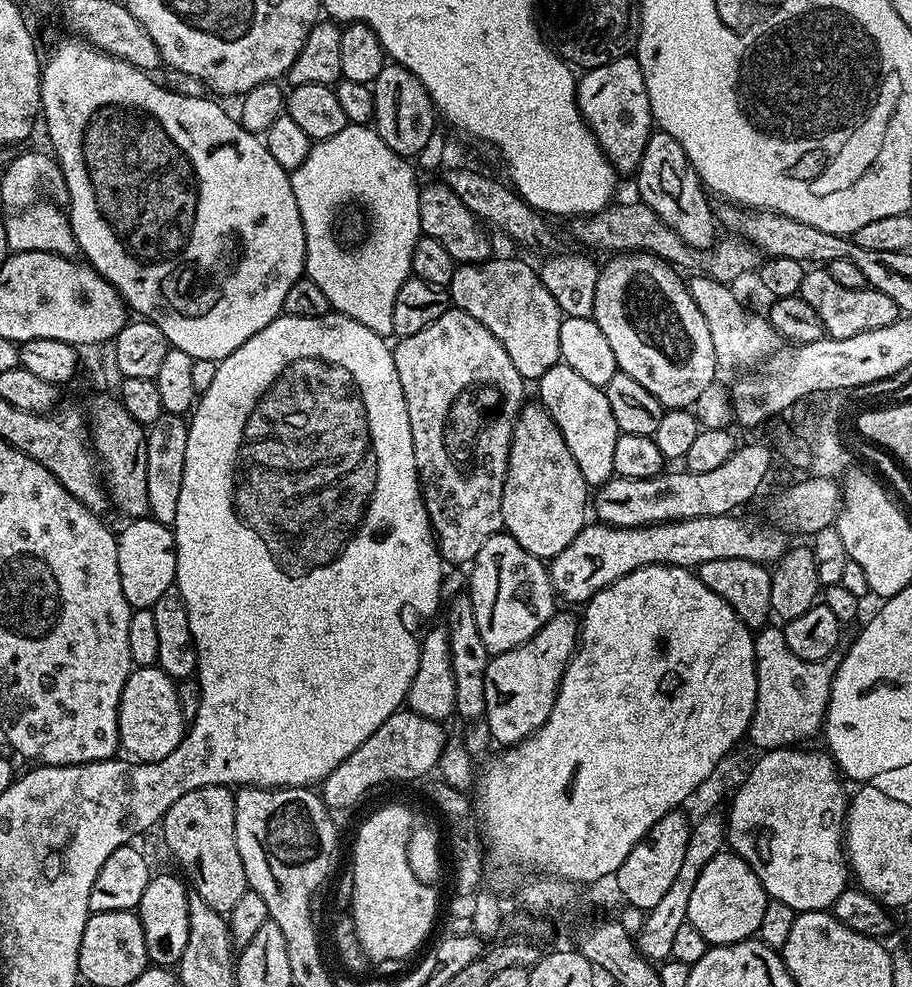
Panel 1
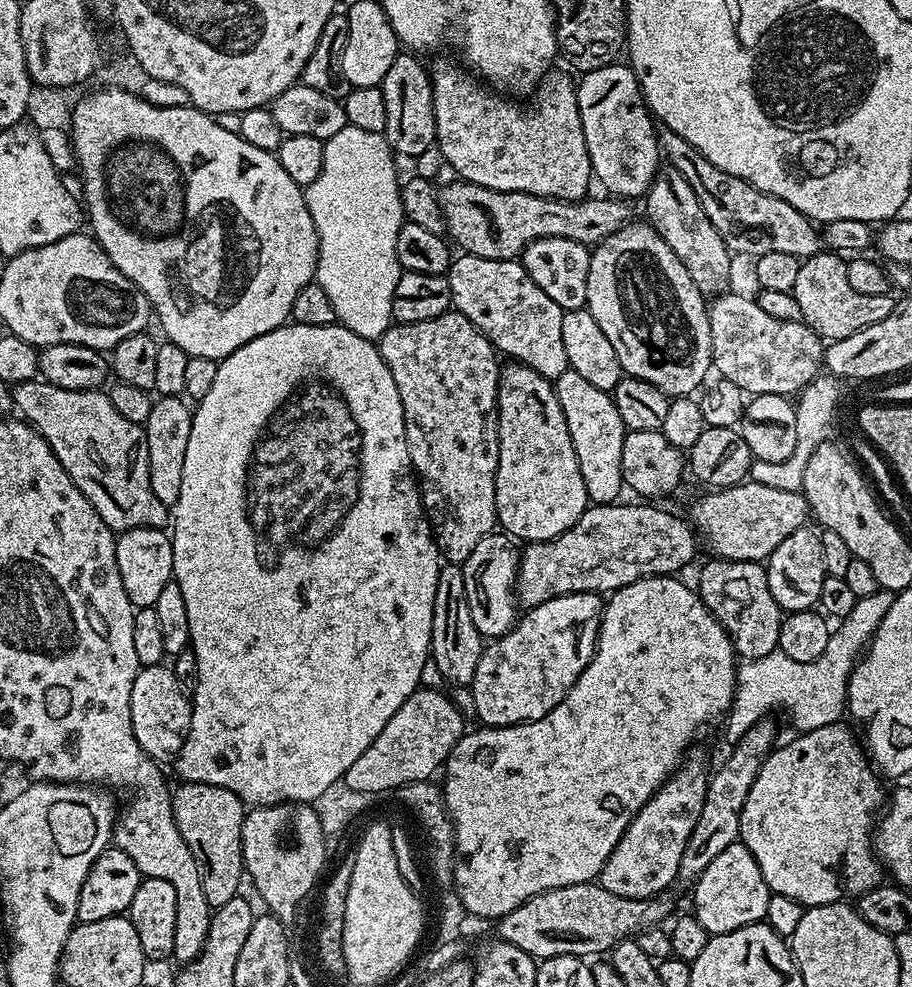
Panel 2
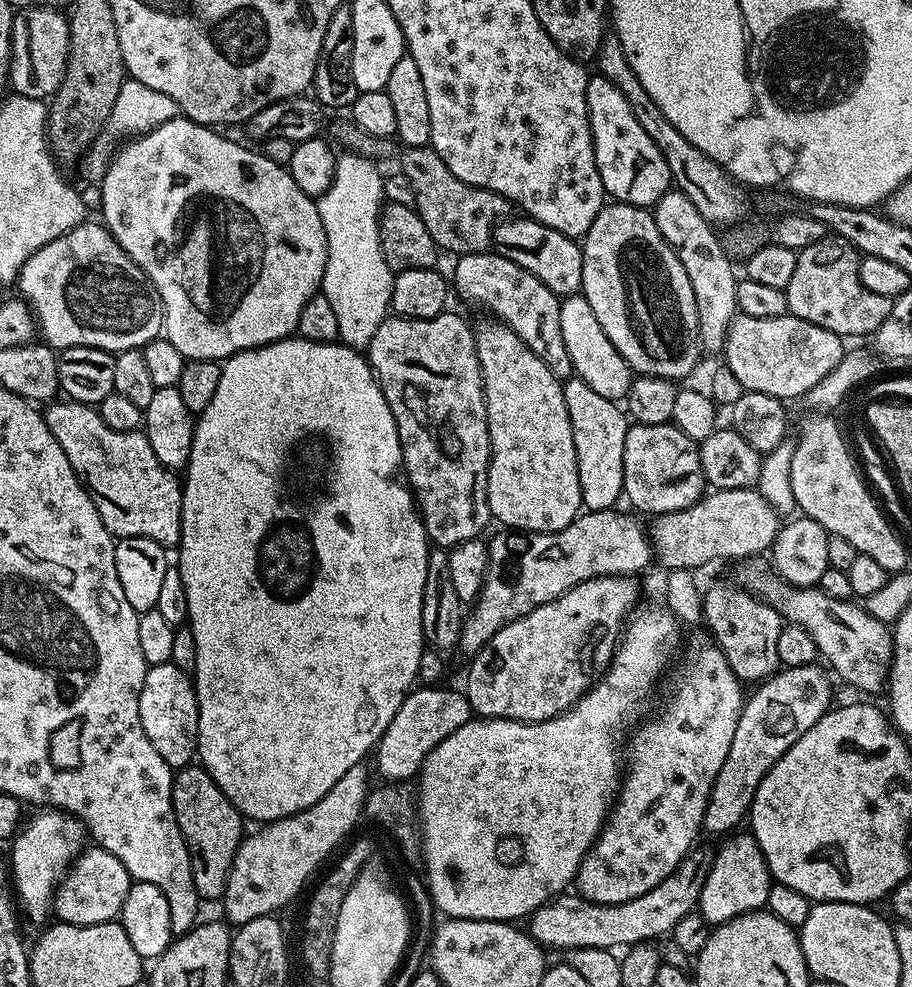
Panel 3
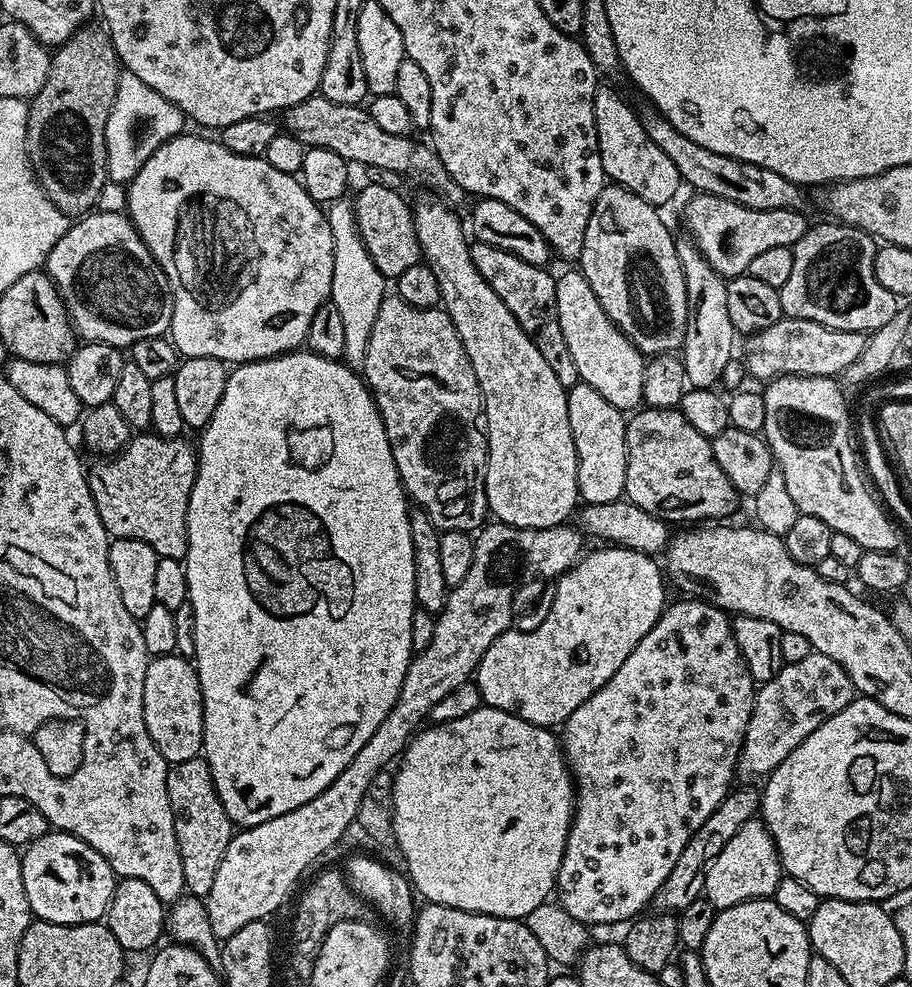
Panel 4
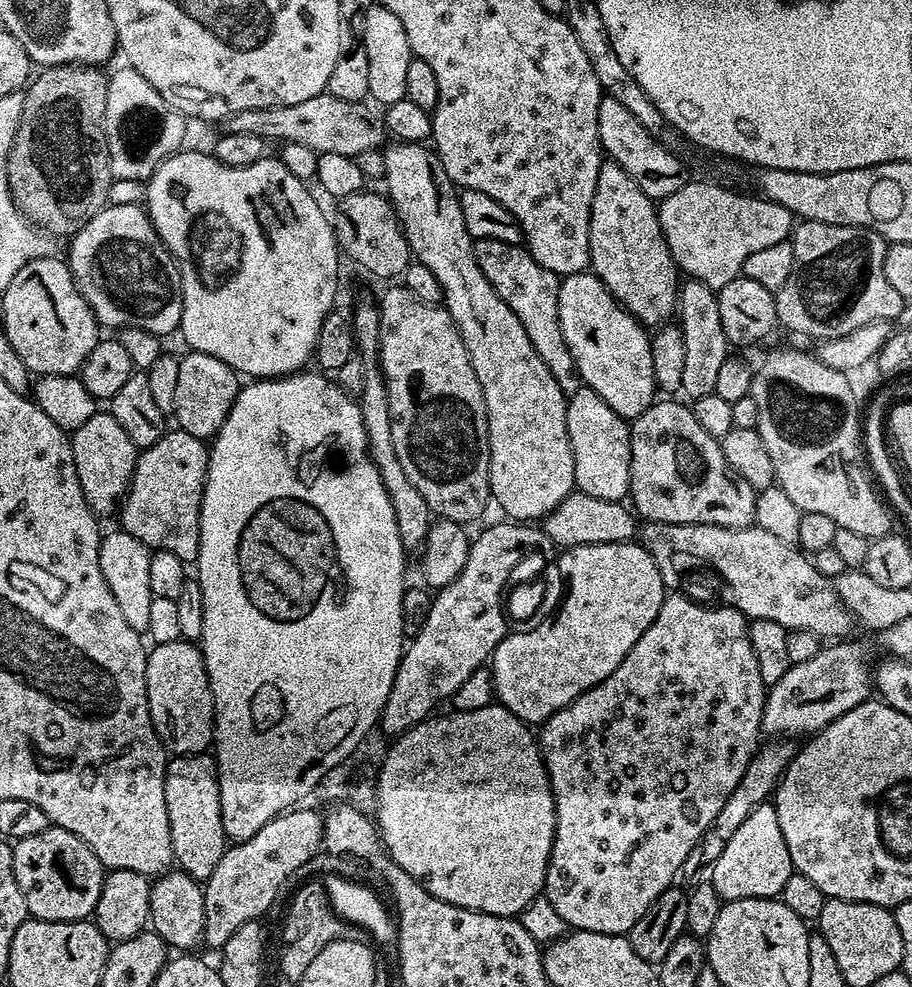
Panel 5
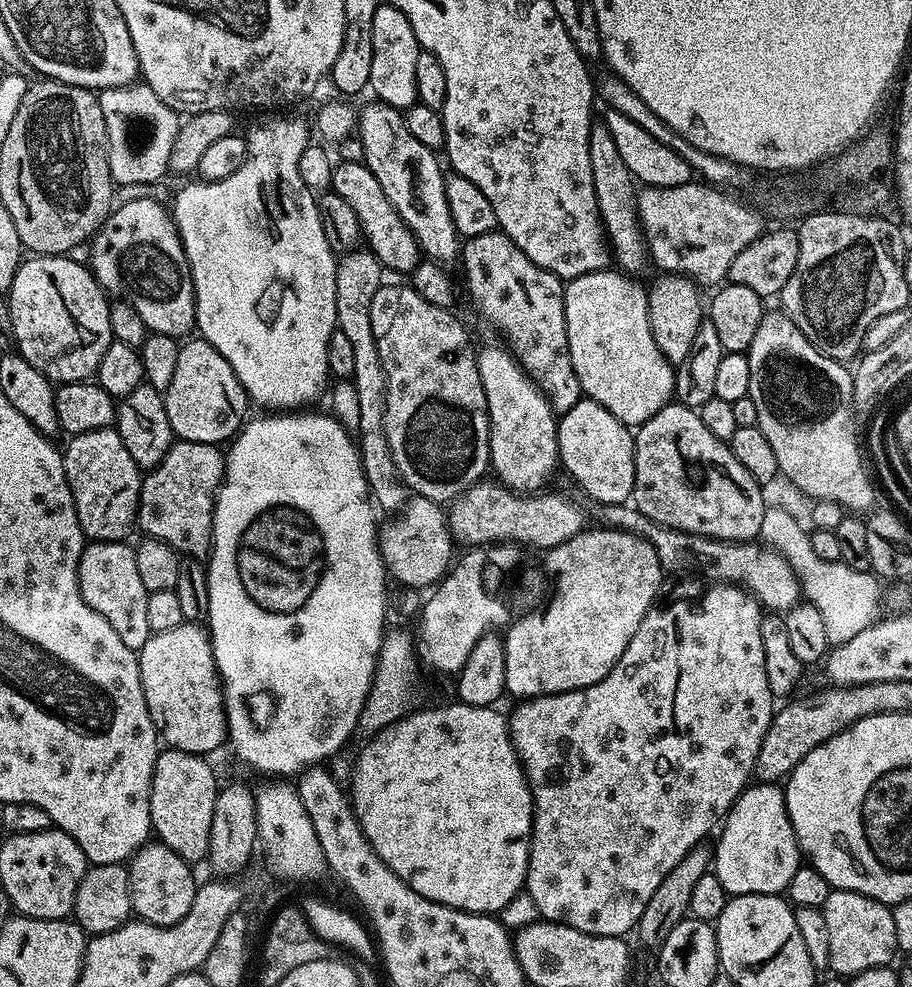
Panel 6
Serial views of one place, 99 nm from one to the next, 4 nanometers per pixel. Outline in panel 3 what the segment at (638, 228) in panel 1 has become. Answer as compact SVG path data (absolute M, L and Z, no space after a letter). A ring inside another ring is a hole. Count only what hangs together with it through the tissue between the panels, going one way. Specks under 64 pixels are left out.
M430 146L423 148L405 147L402 171L413 183L417 214L426 222L430 238L434 238L437 249L455 254L465 252L487 252L493 247L492 232L497 224L509 215L510 201L485 188L470 186L462 178L450 174L450 166Z

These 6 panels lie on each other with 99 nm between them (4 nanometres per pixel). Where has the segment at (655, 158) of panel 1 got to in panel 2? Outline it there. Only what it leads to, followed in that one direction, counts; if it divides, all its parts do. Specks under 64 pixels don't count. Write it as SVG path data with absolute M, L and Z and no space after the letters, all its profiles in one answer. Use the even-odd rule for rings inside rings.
M665 167L657 172L654 182L648 188L646 197L648 203L647 223L659 234L678 254L678 262L686 266L686 274L694 278L694 286L705 298L715 298L729 291L728 283L732 280L733 253L726 246L722 234L714 230L714 222L706 218L706 210L702 210L702 202L698 202L694 190L690 190L690 182L678 174L678 170Z

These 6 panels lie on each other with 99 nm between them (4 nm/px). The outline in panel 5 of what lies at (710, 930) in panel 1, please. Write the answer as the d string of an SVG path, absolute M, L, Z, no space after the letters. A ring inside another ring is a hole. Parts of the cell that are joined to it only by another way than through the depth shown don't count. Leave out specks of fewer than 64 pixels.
M765 802L757 806L738 830L734 830L726 850L718 854L710 869L710 883L718 890L721 901L746 898L776 898L786 886L786 878L794 869L790 850L786 850L786 838L782 838L782 826L778 826L776 805Z

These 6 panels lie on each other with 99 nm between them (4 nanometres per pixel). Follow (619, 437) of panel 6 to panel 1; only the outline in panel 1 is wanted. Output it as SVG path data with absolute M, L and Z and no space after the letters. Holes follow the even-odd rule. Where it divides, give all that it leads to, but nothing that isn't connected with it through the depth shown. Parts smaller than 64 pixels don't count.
M563 362L550 366L550 370L542 374L538 388L539 403L543 404L550 418L554 418L558 430L562 430L562 438L566 438L566 446L570 446L570 454L574 454L574 462L578 462L582 478L586 478L590 486L599 486L613 479L614 446L622 433L614 422L614 413L610 411L604 389L590 386L586 378L574 374L574 370Z

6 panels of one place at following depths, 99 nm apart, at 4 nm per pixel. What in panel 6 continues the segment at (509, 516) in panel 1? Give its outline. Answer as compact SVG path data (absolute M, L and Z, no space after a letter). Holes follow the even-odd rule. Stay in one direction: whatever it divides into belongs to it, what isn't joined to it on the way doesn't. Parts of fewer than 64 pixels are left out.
M372 102L365 112L359 113L359 136L364 143L363 163L373 172L392 208L412 232L419 251L437 262L449 262L455 256L457 259L462 252L462 237L448 205L446 172L436 161L437 153L415 138L397 109L379 102ZM488 348L476 358L488 403L490 468L493 473L496 471L495 479L513 493L536 494L558 468L558 416L545 389L529 375L520 360L508 352Z

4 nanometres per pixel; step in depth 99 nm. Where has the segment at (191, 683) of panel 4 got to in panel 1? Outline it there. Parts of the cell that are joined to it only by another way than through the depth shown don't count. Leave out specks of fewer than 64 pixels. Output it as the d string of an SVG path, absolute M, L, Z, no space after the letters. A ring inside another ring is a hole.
M159 666L151 668L133 667L126 678L118 710L120 748L129 757L145 764L153 764L170 754L184 737L186 721L176 693L177 681L168 676Z

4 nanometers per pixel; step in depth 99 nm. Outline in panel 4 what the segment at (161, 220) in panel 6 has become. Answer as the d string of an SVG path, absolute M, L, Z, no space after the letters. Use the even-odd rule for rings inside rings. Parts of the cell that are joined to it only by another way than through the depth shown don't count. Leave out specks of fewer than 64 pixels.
M93 210L87 214L81 215L75 222L69 223L66 234L62 234L62 238L58 238L58 242L54 242L54 246L50 250L46 261L46 271L48 277L56 284L56 289L60 292L62 302L66 306L68 316L72 319L72 326L76 330L77 337L84 342L95 342L98 344L109 344L121 350L131 349L134 342L138 342L142 338L150 338L151 336L163 336L172 327L172 287L168 284L168 275L164 273L164 268L154 258L154 254L150 254L150 250L146 246L146 242L142 242L142 238L138 234L138 230L132 225L132 221L128 219L123 211L120 212L100 212L101 210Z

